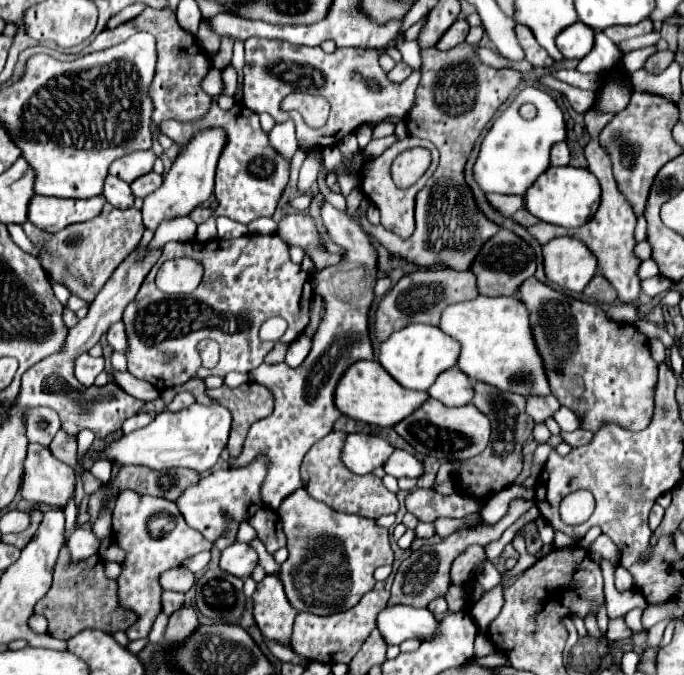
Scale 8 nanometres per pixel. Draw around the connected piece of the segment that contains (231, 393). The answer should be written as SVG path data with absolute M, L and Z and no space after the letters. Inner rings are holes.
M248 382L234 390L228 386L208 390L208 396L218 400L218 404L226 406L232 412L234 422L230 430L228 450L230 450L230 456L238 456L246 440L248 426L272 414L272 392L268 392L268 388L264 388L262 384Z

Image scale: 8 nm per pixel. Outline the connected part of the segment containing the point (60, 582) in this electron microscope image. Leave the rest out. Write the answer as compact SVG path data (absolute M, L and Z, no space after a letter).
M62 548L56 570L54 570L54 584L48 594L36 604L36 612L46 616L48 620L48 634L60 640L70 640L84 628L104 630L108 634L126 632L134 622L136 614L130 610L122 610L116 598L116 582L106 578L102 560L82 560L70 564L68 550Z

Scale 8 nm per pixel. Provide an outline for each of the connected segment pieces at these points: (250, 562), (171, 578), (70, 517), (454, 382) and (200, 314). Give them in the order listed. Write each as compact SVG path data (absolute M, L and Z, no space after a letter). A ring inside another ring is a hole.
M234 542L222 552L220 558L220 568L238 578L252 576L256 566L258 566L258 554L250 544Z
M184 566L172 568L160 576L160 586L164 590L174 590L174 592L184 592L184 594L194 586L194 582L196 582L194 574Z
M74 494L74 496L70 498L66 508L64 509L65 518L66 518L65 527L66 529L69 530L74 527L77 518L77 506L75 504L75 499L76 499L76 495Z
M450 368L442 372L436 382L430 386L428 394L436 400L440 400L446 406L464 406L472 400L474 382L460 372L460 368Z
M250 234L250 236L236 238L232 242L216 238L216 240L210 240L208 244L200 244L196 240L166 242L162 246L162 254L166 254L166 258L188 256L188 258L200 262L204 268L204 278L192 294L172 296L172 294L160 292L154 284L158 264L154 264L154 268L148 272L140 292L126 306L124 318L122 318L124 326L126 326L128 342L130 342L130 348L126 354L128 372L134 374L136 378L146 380L146 382L158 386L158 390L162 390L162 388L180 386L180 384L188 382L190 378L206 378L210 374L224 378L228 372L250 372L250 370L258 368L262 364L264 356L274 348L274 342L262 342L258 336L262 322L266 322L272 316L280 316L288 322L288 330L280 338L282 344L292 344L304 332L304 328L308 324L308 306L312 300L312 294L306 294L304 288L306 288L310 276L298 264L294 264L290 260L288 244L282 238L278 238L276 234L270 234L270 236ZM202 340L216 340L220 344L220 362L212 370L204 370L200 364L198 344Z

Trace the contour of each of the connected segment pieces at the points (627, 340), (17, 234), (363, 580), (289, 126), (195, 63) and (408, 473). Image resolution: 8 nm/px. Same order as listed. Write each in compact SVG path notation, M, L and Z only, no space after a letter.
M534 276L520 286L520 298L530 310L552 394L562 406L584 416L582 428L596 432L602 424L620 424L620 428L644 430L652 420L658 380L658 364L650 356L648 340L634 326L608 320L600 306L552 290Z
M9 224L7 228L12 240L15 242L17 246L22 248L24 252L28 252L29 254L32 254L33 256L39 257L40 251L26 237L26 234L24 233L21 225Z
M298 488L280 504L276 510L280 516L284 534L288 538L288 560L280 568L280 580L284 584L284 592L288 602L298 610L298 612L312 612L318 616L328 616L336 614L342 610L352 608L354 604L360 602L360 598L370 592L376 584L374 580L374 570L384 564L394 562L394 552L390 548L390 538L388 538L388 528L378 526L374 518L364 518L364 516L354 516L354 514L344 514L336 512L324 502L318 502L316 498L308 496L304 488Z
M290 120L284 124L276 124L272 128L272 132L268 134L268 140L270 140L272 148L284 158L292 158L294 152L298 150L298 142L294 136L294 124Z
M144 8L144 12L116 28L102 30L96 40L86 48L86 52L106 50L112 48L126 38L134 36L136 32L150 32L156 38L156 50L158 50L158 62L156 62L156 78L152 84L152 100L154 100L154 131L152 133L153 144L151 150L160 157L164 149L158 143L160 136L160 124L164 120L178 120L178 122L196 122L208 114L208 108L212 108L212 96L202 90L202 80L208 76L208 72L214 68L212 60L208 58L206 50L198 44L198 40L186 32L178 20L176 14L170 8Z
M396 450L384 464L386 474L394 478L420 478L424 476L424 464L406 450Z

